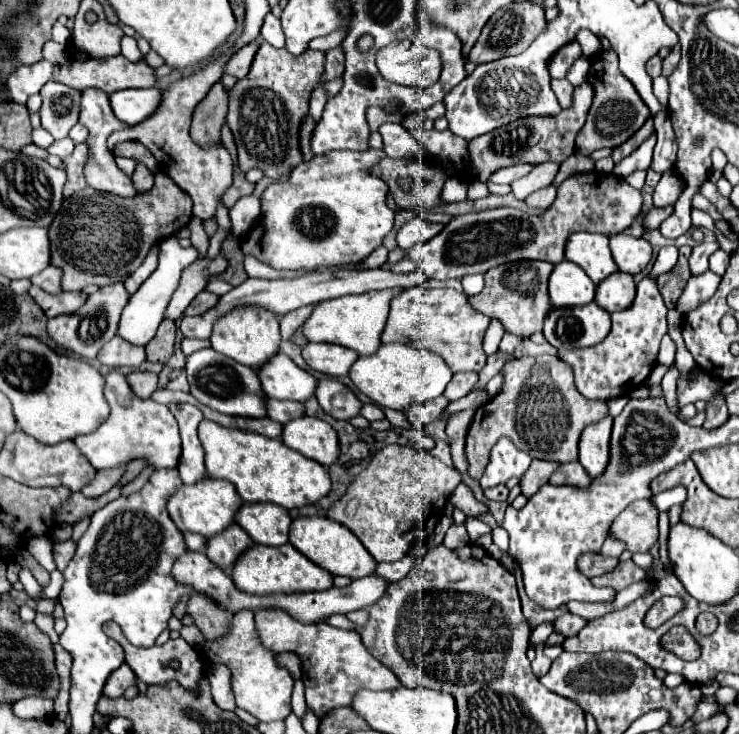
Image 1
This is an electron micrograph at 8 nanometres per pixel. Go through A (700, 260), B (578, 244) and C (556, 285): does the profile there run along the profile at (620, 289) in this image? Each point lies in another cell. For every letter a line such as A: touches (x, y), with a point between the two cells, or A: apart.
A: apart
B: touches (607, 276)
C: touches (594, 291)

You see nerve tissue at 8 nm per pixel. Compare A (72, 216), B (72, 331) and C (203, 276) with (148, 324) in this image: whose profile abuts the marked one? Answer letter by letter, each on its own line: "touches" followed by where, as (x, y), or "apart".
A: touches (166, 238)
B: touches (121, 314)
C: touches (177, 286)

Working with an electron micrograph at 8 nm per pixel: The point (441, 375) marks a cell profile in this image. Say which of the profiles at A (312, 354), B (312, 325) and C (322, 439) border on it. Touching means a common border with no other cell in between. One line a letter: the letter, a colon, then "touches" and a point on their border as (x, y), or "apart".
A: touches (352, 364)
B: touches (372, 353)
C: apart

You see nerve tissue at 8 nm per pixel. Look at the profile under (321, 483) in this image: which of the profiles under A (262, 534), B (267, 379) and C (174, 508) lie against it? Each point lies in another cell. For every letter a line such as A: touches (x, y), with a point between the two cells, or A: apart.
A: touches (268, 502)
B: apart
C: touches (230, 482)

